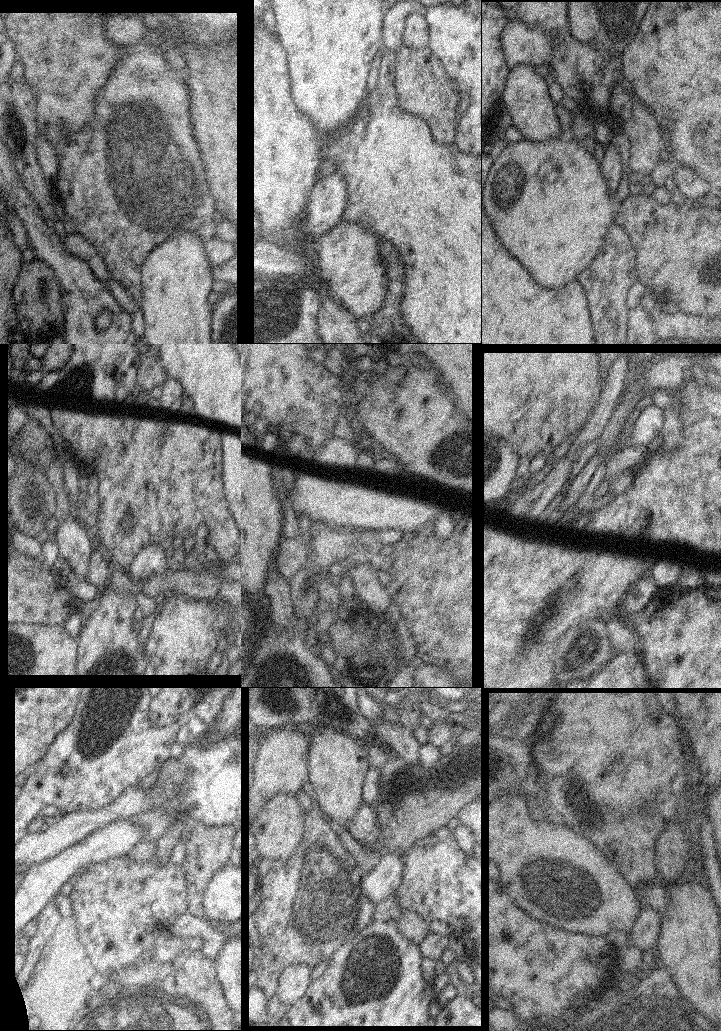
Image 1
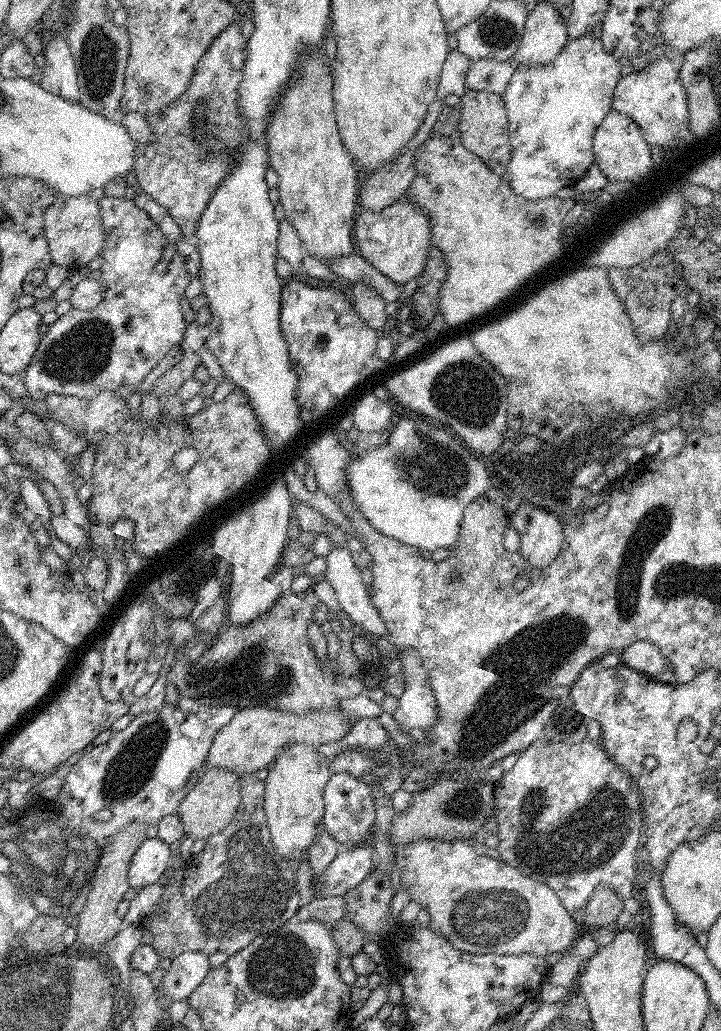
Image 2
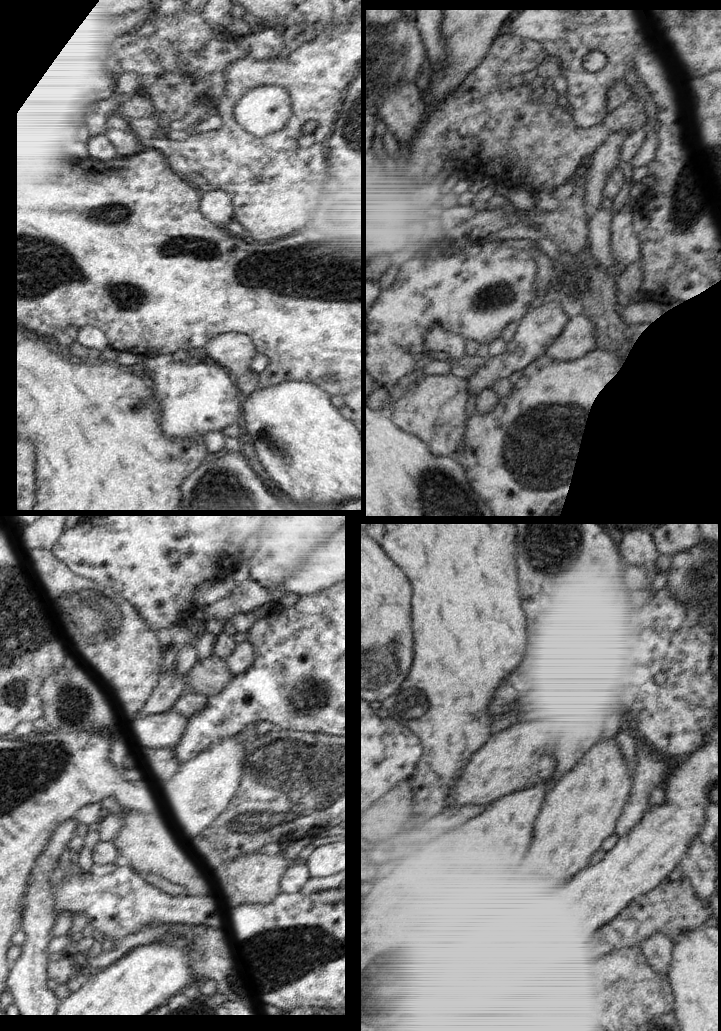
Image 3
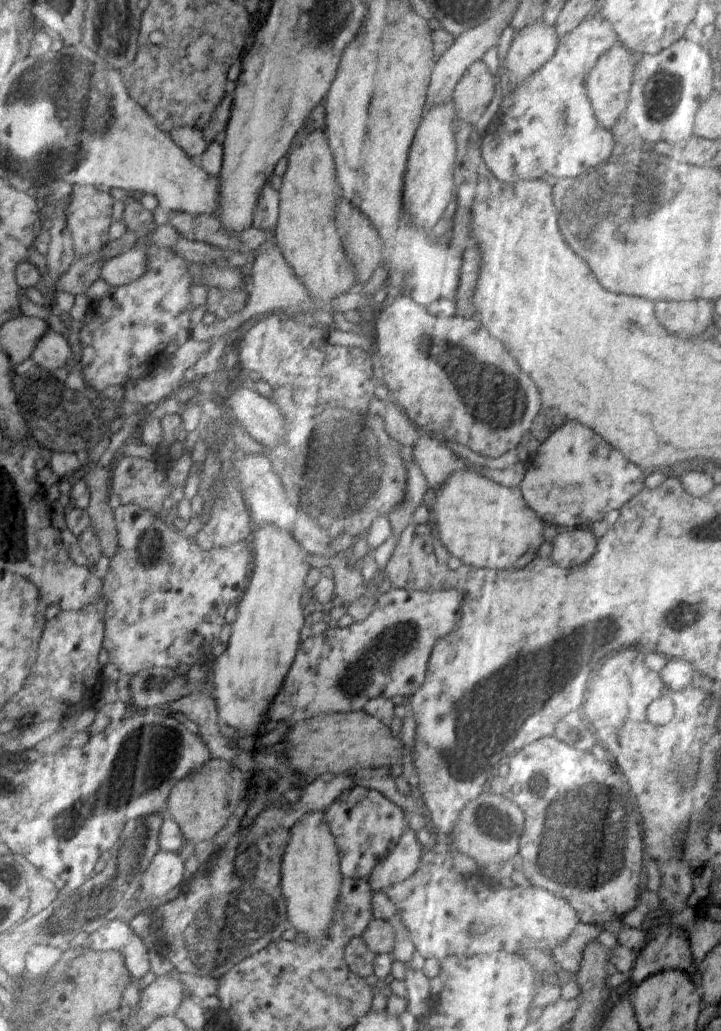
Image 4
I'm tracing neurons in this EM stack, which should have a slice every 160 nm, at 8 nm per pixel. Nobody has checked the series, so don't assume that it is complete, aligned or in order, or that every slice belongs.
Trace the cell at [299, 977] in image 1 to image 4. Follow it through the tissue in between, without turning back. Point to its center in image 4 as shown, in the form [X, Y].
[161, 998]

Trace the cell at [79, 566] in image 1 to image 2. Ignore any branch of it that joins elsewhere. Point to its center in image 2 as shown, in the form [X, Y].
[64, 526]

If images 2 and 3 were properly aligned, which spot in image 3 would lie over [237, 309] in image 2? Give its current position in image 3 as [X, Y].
[710, 782]

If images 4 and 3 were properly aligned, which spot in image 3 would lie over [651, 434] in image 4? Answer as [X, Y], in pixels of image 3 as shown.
[98, 394]

